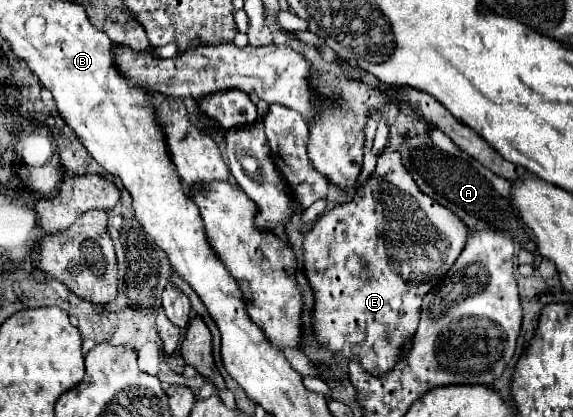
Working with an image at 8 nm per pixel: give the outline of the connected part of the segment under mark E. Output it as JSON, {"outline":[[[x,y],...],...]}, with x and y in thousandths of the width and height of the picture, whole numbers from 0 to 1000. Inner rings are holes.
{"outline":[[[670,355],[663,365],[663,374],[656,379],[656,408],[649,412],[646,432],[621,456],[618,480],[607,484],[607,489],[586,494],[586,499],[572,504],[572,508],[565,508],[565,518],[548,537],[548,547],[531,571],[531,643],[534,643],[534,662],[538,662],[538,671],[541,671],[545,691],[548,691],[548,705],[551,705],[551,734],[548,734],[548,806],[551,806],[551,815],[562,830],[572,830],[576,839],[600,844],[607,859],[625,859],[635,873],[635,882],[642,882],[642,892],[649,892],[653,902],[656,897],[674,897],[677,887],[688,882],[691,849],[695,849],[698,830],[709,815],[716,815],[723,806],[726,787],[729,787],[733,770],[733,739],[729,734],[733,734],[740,705],[750,700],[750,691],[761,686],[768,676],[768,667],[789,643],[789,628],[810,600],[813,576],[817,576],[817,542],[792,508],[785,508],[782,499],[768,494],[761,480],[754,480],[750,470],[743,470],[726,446],[726,436],[719,432],[719,422],[712,417],[712,408],[702,393],[698,365],[681,360],[681,355]]]}

